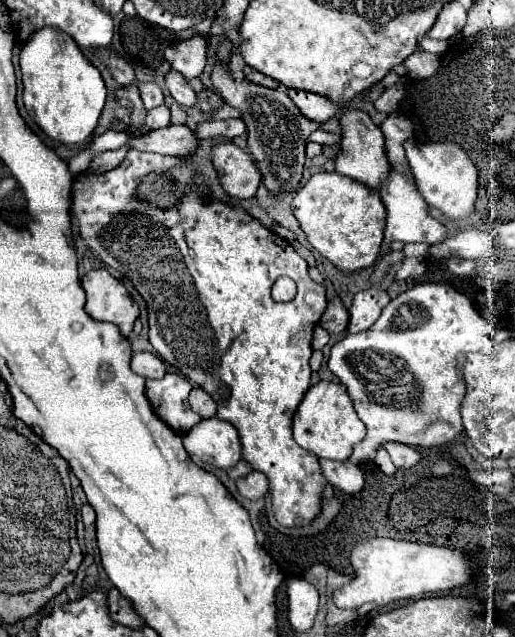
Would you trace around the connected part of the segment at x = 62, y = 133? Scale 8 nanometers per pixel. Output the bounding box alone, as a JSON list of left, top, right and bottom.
[19,27,107,143]

